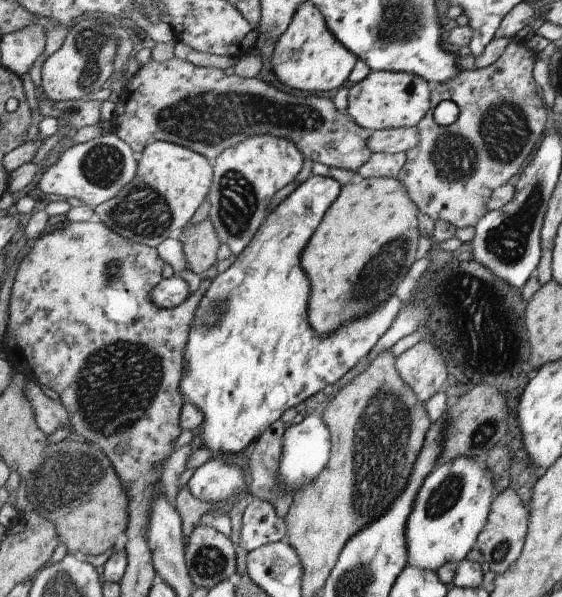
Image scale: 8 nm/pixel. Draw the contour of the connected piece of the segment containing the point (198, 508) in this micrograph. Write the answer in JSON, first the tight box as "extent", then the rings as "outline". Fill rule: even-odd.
{"extent":[174,485,227,547],"outline":[[[184,485],[174,497],[175,509],[181,519],[181,535],[183,535],[183,547],[187,547],[187,537],[198,524],[199,518],[207,511],[227,509],[226,503],[207,503],[191,496],[187,486]]]}

